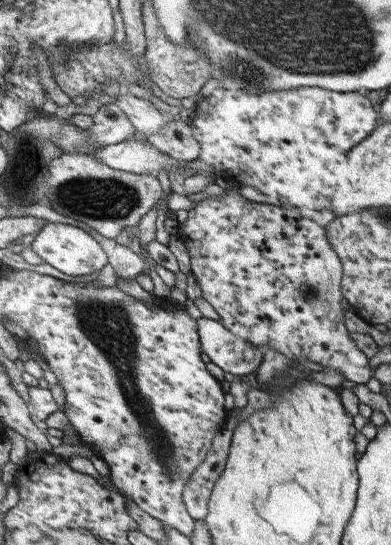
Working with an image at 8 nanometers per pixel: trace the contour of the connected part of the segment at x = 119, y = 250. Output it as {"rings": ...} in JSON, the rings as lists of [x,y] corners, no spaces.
{"rings":[[[97,230],[90,231],[102,246],[106,246],[106,254],[110,254],[110,264],[119,278],[135,279],[140,273],[148,273],[155,269],[154,264],[144,259],[134,247],[121,245],[112,238],[100,234]]]}

